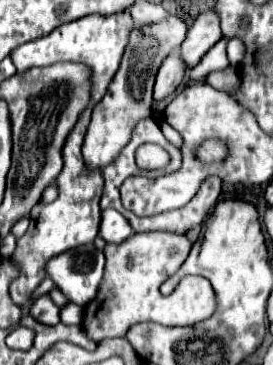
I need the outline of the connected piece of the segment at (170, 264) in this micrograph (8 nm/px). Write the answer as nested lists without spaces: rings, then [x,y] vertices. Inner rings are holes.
[[[168,231],[134,233],[120,245],[106,245],[104,281],[94,301],[84,307],[82,327],[96,343],[106,337],[124,337],[126,331],[140,321],[156,321],[160,325],[194,325],[208,319],[216,309],[215,292],[210,282],[197,275],[184,277],[168,296],[160,293],[160,285],[174,275],[192,249],[188,235]]]

